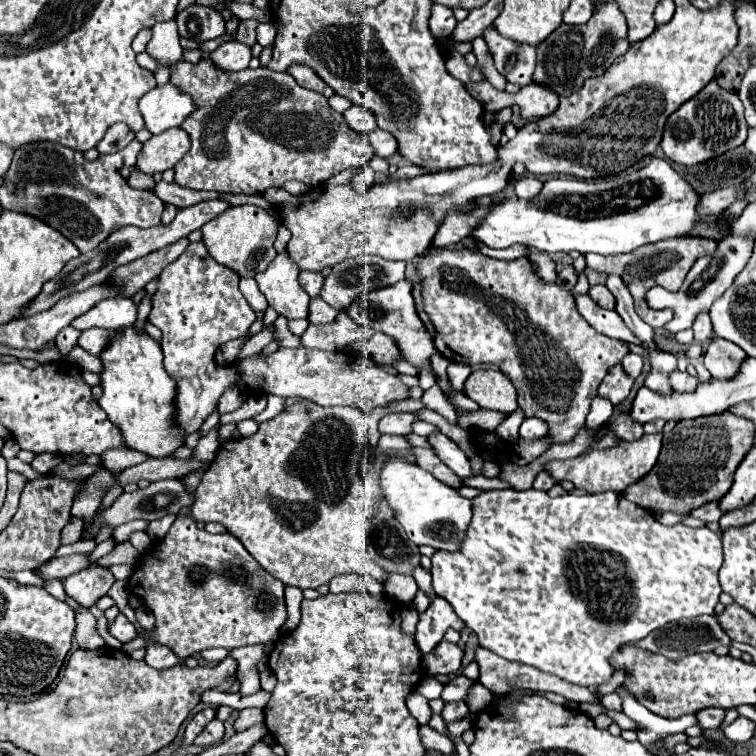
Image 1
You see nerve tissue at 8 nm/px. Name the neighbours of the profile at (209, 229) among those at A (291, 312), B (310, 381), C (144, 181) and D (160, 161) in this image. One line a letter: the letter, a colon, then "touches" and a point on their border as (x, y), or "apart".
A: touches (267, 267)
B: touches (218, 261)
C: apart
D: apart

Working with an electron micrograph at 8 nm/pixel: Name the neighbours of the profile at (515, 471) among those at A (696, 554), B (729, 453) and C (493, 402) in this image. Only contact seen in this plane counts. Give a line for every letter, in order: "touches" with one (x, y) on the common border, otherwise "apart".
A: touches (521, 489)
B: apart
C: apart

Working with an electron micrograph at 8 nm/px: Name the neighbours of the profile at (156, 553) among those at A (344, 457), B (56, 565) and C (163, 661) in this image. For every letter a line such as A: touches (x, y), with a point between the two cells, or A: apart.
A: touches (256, 559)
B: apart
C: touches (168, 647)

